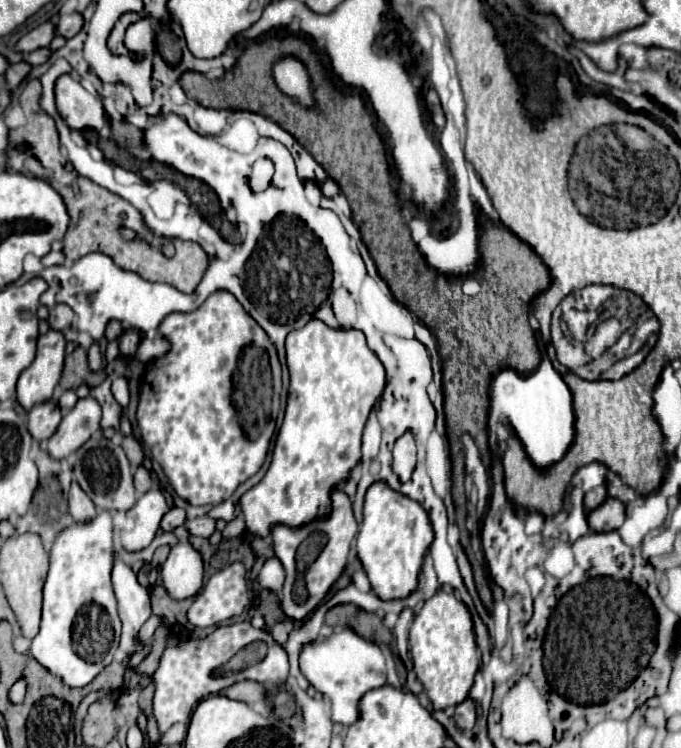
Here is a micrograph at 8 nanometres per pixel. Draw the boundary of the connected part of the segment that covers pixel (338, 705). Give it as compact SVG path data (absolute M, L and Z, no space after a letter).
M343 627L341 631L333 631L323 641L313 641L303 645L299 655L299 669L307 677L307 681L331 703L331 719L345 727L353 725L359 719L359 699L375 689L383 687L387 679L385 655L379 645L359 637L351 627Z

